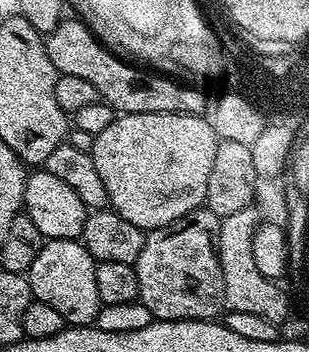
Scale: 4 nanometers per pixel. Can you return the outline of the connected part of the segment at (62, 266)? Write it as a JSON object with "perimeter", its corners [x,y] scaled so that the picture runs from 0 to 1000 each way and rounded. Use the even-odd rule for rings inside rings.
{"perimeter":[[[152,682],[136,707],[136,719],[123,719],[123,730],[110,730],[110,753],[97,753],[97,764],[84,773],[107,849],[149,855],[149,866],[172,872],[184,889],[201,889],[210,920],[239,929],[282,929],[307,920],[311,892],[324,886],[330,869],[324,847],[317,844],[317,810],[304,798],[311,750],[311,739],[291,730],[291,719],[278,710],[269,690],[249,682]]]}

